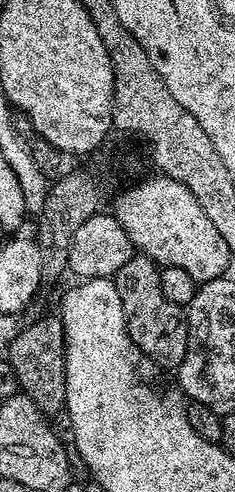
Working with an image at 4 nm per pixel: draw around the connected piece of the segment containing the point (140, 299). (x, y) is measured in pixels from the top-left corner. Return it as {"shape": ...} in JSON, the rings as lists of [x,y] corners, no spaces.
{"shape":[[[136,253],[113,275],[117,296],[121,296],[121,308],[125,312],[125,324],[133,344],[144,359],[156,362],[171,372],[178,371],[185,360],[189,333],[185,310],[182,305],[170,302],[162,291],[160,267],[146,254]]]}

